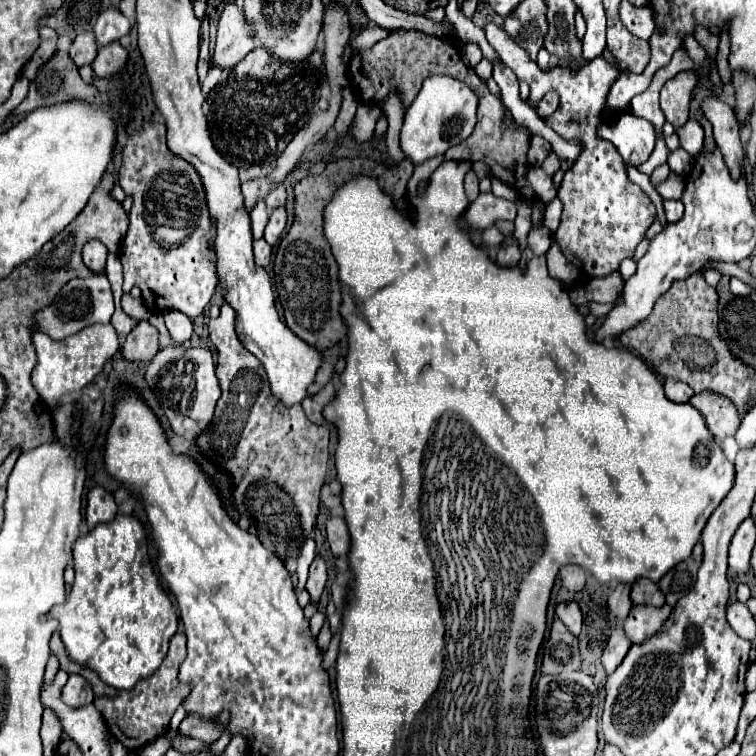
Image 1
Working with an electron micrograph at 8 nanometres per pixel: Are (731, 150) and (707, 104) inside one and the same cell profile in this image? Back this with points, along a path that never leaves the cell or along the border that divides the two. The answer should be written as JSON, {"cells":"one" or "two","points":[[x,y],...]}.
{"cells":"one","points":[[719,127]]}

